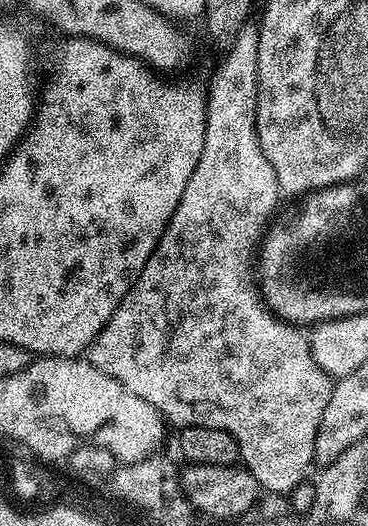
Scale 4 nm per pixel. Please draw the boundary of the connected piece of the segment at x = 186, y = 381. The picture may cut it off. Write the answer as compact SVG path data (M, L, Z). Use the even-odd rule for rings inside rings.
M250 20L238 32L232 46L227 47L224 59L212 78L212 83L206 86L206 132L202 144L202 156L198 156L198 168L194 168L194 176L190 176L190 184L186 184L186 192L182 192L182 200L158 244L154 248L151 260L142 268L136 277L136 283L126 292L126 296L118 304L114 316L98 332L98 336L88 345L86 361L94 364L98 372L106 372L106 376L114 376L122 388L130 388L134 396L142 396L146 404L153 406L165 423L185 426L205 426L206 428L222 428L234 436L240 449L240 462L254 476L261 491L272 494L291 495L298 484L308 477L308 469L314 466L314 436L318 432L318 424L322 420L322 412L326 412L326 404L330 404L330 392L334 385L332 375L327 374L312 355L312 344L309 335L301 327L290 322L283 322L269 310L260 292L257 279L254 277L254 263L264 239L265 231L273 221L272 213L276 210L276 201L282 198L278 176L274 176L274 168L270 168L270 160L266 160L266 152L262 152L262 144L258 144L256 131L256 109L258 108L258 36L259 25Z

